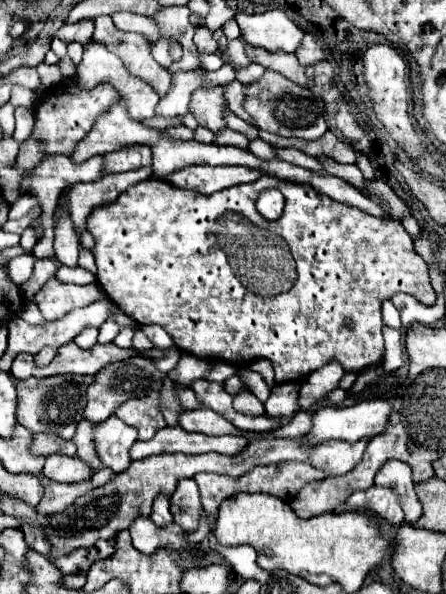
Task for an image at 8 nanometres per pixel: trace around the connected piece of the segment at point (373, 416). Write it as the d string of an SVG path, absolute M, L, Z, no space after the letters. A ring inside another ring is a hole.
M385 399L361 401L361 403L355 403L351 407L325 405L325 407L319 407L317 411L313 411L313 415L311 415L313 427L305 437L311 445L323 443L323 441L329 441L329 439L339 439L339 441L347 441L347 443L355 443L363 437L371 439L385 429L385 425L389 421L389 413L391 413L391 401L385 401Z

